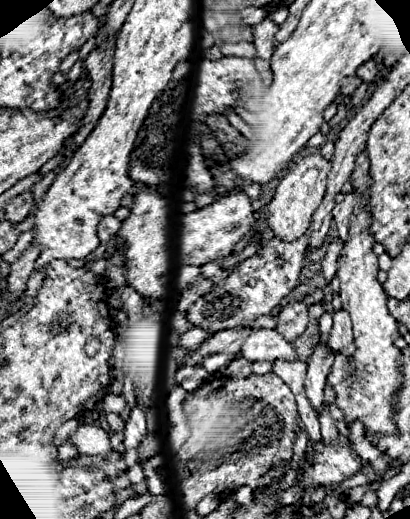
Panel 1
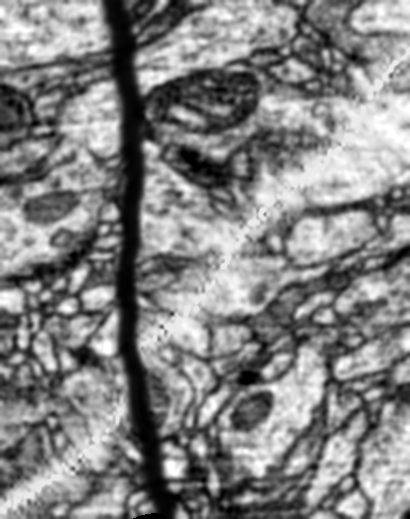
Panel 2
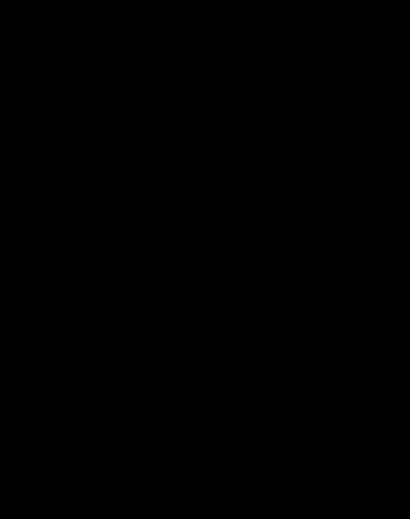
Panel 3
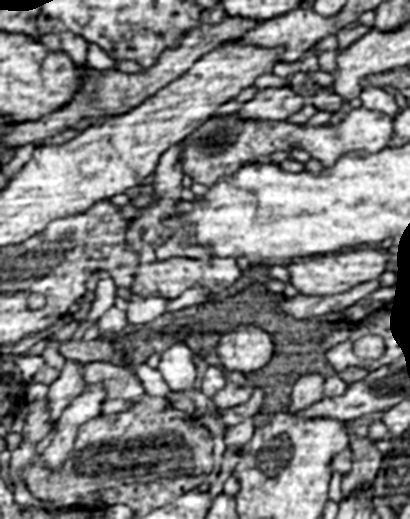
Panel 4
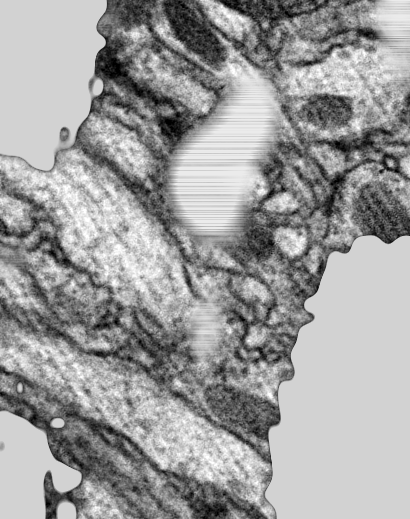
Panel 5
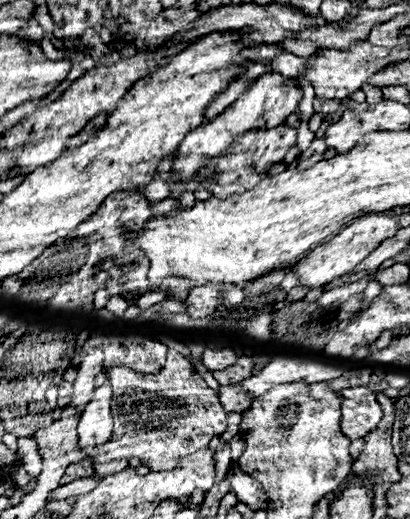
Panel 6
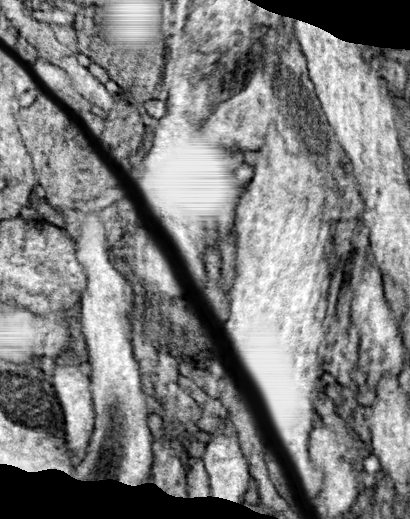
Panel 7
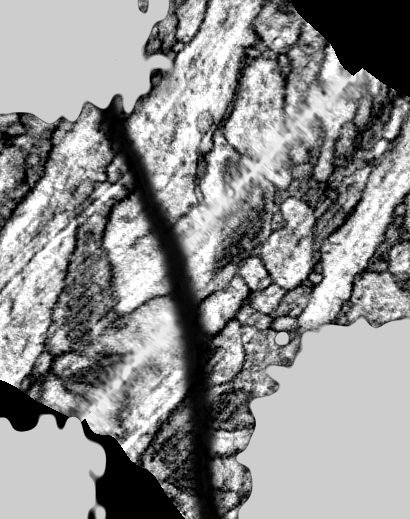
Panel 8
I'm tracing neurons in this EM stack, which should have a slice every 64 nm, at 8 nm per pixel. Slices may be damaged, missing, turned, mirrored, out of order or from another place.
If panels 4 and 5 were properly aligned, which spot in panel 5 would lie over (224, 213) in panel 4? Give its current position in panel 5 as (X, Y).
(125, 261)

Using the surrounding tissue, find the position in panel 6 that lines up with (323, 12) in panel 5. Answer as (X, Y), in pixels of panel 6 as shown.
(386, 447)

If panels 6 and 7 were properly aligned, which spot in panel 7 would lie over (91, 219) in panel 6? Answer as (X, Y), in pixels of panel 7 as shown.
(338, 162)

